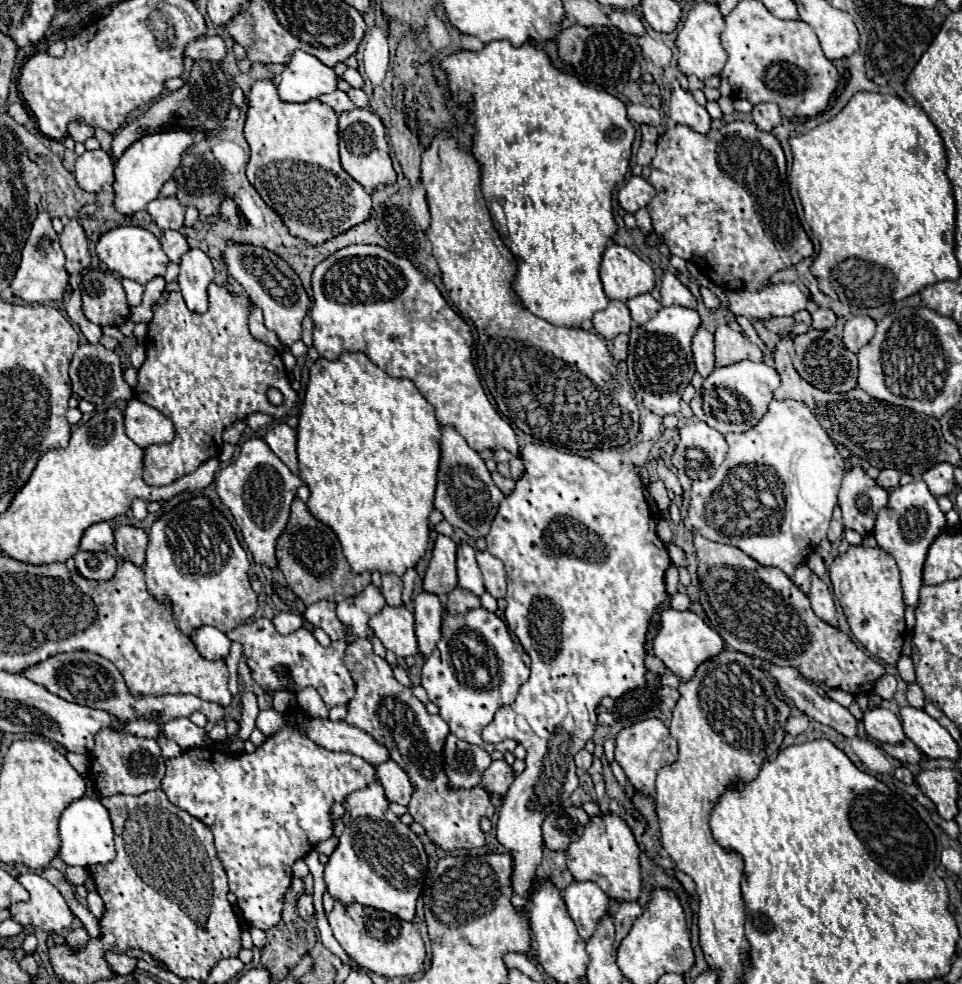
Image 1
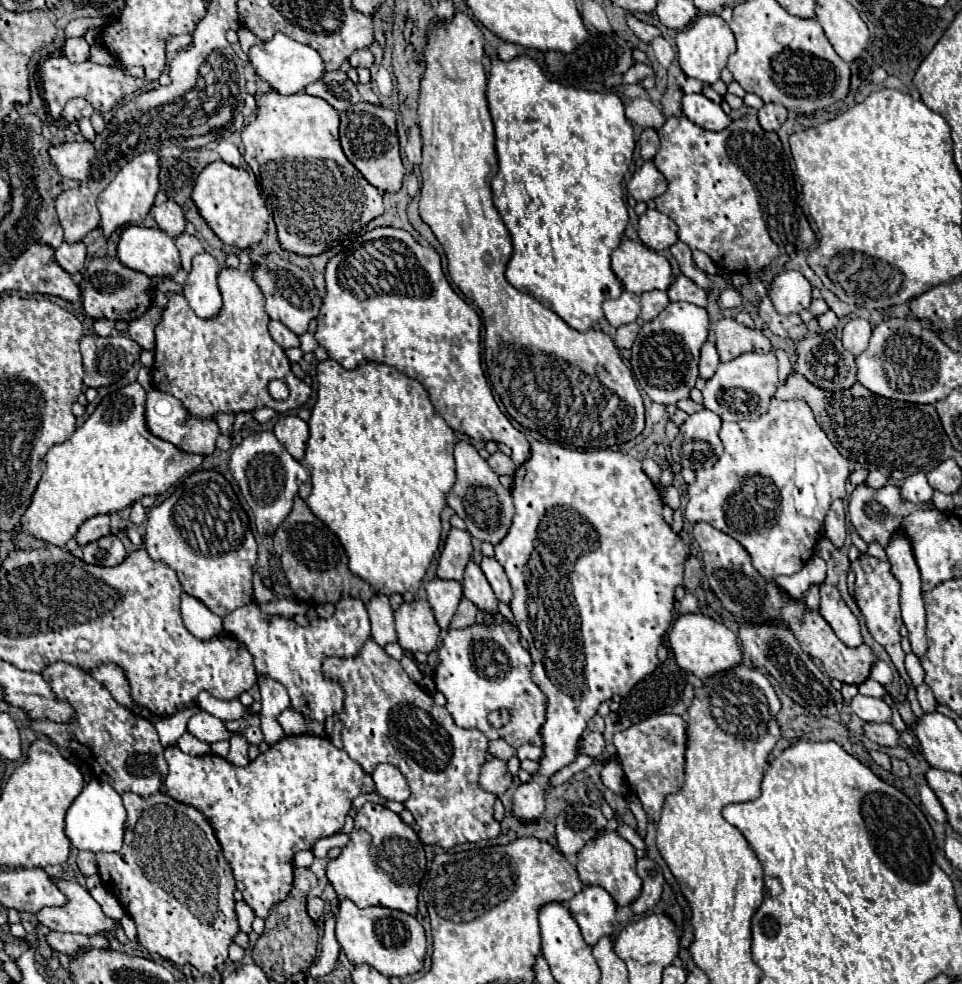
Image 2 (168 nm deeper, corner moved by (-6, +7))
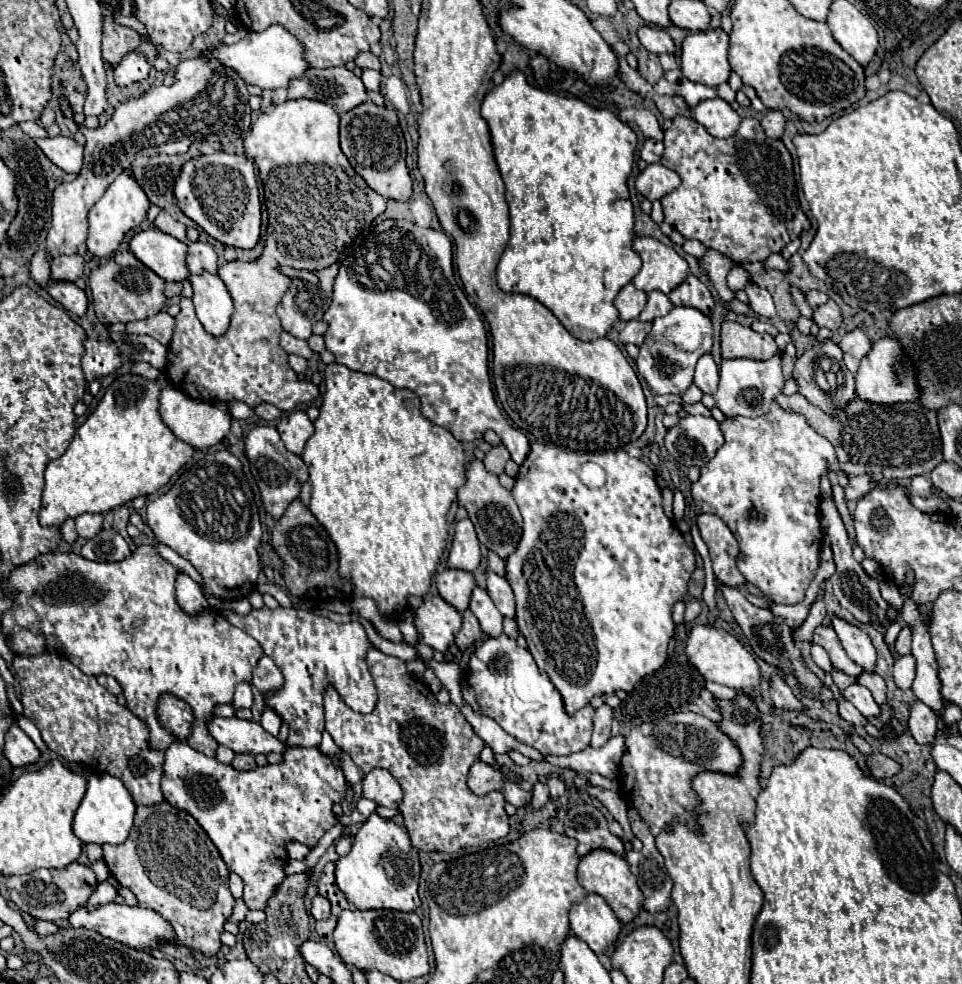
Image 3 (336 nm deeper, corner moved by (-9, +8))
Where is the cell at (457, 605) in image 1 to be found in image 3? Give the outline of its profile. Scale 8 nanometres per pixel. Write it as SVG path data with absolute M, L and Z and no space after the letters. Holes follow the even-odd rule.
M466 610L464 612L464 624L462 624L462 630L456 634L456 646L460 648L460 652L468 652L476 642L482 640L482 630L480 630L480 624L476 620L476 616Z

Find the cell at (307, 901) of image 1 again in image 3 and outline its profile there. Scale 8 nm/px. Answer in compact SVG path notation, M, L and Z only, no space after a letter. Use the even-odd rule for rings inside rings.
M316 896L312 900L312 916L314 920L326 920L330 916L330 902L324 896Z

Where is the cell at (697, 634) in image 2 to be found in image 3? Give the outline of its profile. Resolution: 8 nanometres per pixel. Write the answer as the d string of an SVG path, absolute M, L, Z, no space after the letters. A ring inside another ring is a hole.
M694 626L686 640L686 656L698 668L698 672L716 684L730 688L758 688L760 686L760 668L754 656L726 630L714 626Z

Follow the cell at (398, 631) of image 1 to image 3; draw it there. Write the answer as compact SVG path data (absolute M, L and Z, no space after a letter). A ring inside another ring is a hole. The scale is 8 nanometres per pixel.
M442 596L424 598L424 604L416 612L416 628L428 646L446 652L462 628L462 612Z

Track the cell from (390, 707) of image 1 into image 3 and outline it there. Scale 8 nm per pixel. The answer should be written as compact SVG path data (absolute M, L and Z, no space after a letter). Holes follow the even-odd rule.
M372 648L366 656L370 674L378 690L378 704L370 714L360 714L342 704L340 696L332 686L326 688L324 710L326 710L326 732L332 740L356 762L356 766L366 774L374 768L386 768L402 788L402 802L398 810L404 818L410 842L416 850L424 852L458 852L470 846L492 842L508 834L508 814L504 810L504 796L500 792L488 792L486 796L476 796L466 786L468 768L478 760L478 752L484 742L476 736L472 726L466 722L456 704L440 704L436 696L424 686L418 684L406 670L406 662L394 656L388 656Z

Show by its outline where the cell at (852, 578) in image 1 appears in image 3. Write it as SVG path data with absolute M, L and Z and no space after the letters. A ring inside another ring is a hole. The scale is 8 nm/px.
M916 702L910 710L908 730L918 744L934 744L934 738L938 732L938 720L936 720L936 716L932 716L932 712L926 704Z

